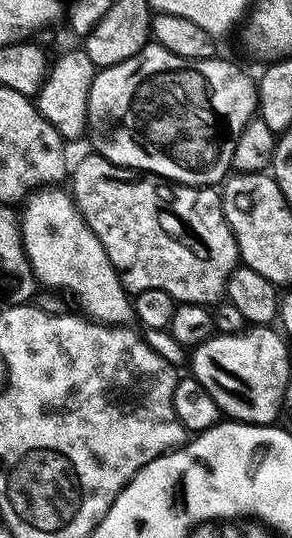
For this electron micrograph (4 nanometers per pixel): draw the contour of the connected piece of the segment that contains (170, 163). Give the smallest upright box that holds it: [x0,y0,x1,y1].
[88,42,258,187]

